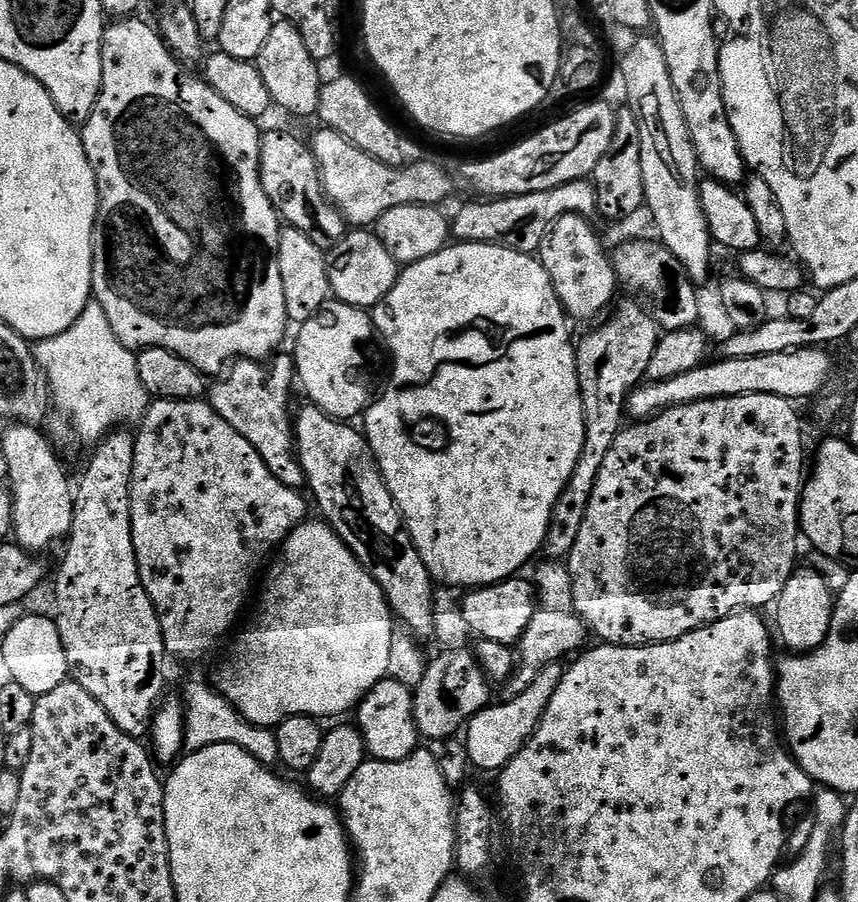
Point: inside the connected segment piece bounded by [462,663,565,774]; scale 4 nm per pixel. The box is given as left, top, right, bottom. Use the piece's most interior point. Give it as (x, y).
(495, 735)

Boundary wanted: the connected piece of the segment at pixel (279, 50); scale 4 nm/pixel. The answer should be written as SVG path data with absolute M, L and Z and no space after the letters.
M283 18L277 19L254 63L262 74L262 82L266 82L266 90L270 90L270 98L277 109L281 108L292 116L315 117L319 113L321 65L310 58L310 50L306 50L306 42L302 42L302 34L295 24Z

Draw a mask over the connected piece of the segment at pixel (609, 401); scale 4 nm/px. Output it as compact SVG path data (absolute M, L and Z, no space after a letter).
M624 308L620 316L609 315L607 317L609 320L597 332L586 333L581 340L579 337L576 344L576 373L582 394L586 438L582 446L582 454L578 458L578 466L574 466L574 474L570 474L570 482L566 482L566 488L558 498L550 518L550 526L546 530L542 552L549 560L563 561L570 554L570 550L574 550L578 530L582 530L582 518L586 518L586 506L590 506L590 494L594 494L594 482L598 482L598 470L602 470L602 462L606 462L606 454L610 454L610 446L614 446L614 438L625 427L628 396L632 393L632 389L647 377L650 358L660 345L662 335L660 325L650 314L640 316L641 309L636 308Z

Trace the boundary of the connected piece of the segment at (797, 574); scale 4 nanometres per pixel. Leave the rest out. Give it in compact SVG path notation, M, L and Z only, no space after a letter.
M797 567L792 577L786 582L782 594L778 594L774 605L776 611L776 624L774 620L774 632L782 643L788 647L787 651L792 654L807 654L818 650L826 642L826 638L832 629L832 609L834 607L834 588L828 585L828 580L820 572L812 568Z

